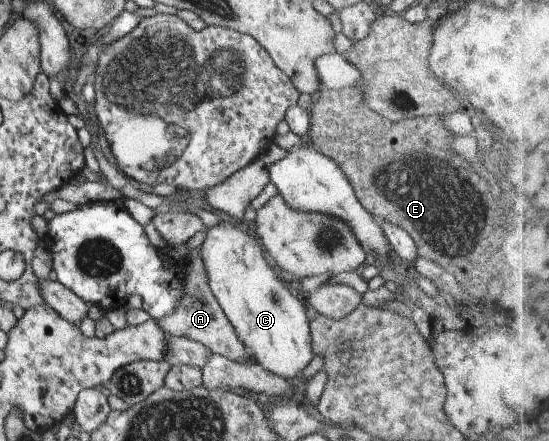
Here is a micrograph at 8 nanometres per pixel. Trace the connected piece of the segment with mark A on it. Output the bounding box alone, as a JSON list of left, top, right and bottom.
[156,247,248,363]

